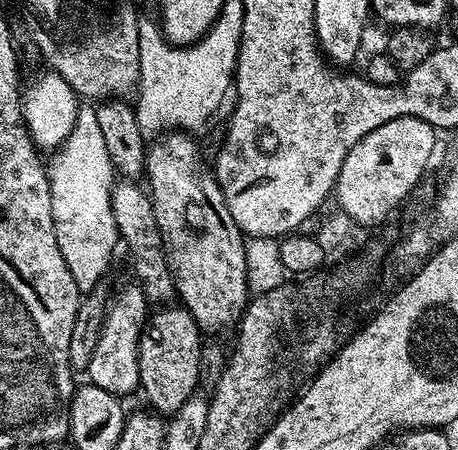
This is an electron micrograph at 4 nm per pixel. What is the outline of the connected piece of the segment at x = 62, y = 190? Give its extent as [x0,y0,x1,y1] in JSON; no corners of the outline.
[48,103,118,295]

